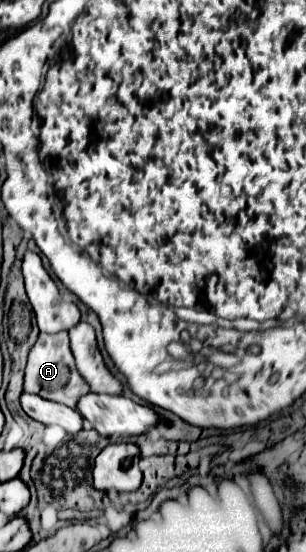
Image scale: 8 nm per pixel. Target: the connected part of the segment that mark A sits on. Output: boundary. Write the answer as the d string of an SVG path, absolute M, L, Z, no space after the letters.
M66 331L56 333L56 335L48 335L48 333L40 333L38 335L38 341L32 347L30 355L28 355L26 377L24 377L24 391L40 395L40 397L44 397L48 401L70 405L70 407L76 407L78 399L84 397L86 393L90 393L90 385L76 371Z

